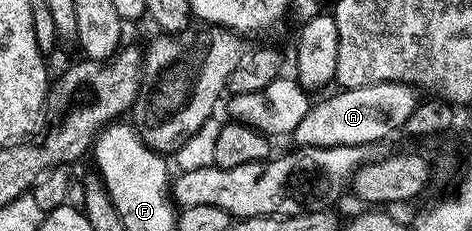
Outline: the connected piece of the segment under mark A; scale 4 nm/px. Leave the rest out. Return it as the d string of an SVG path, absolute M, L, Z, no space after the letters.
M383 81L382 83L370 83L366 87L358 87L357 89L340 89L336 91L336 94L333 97L328 97L325 101L320 101L311 106L308 110L308 114L306 115L306 119L302 119L302 123L298 123L298 127L293 133L290 134L291 140L297 146L303 147L306 145L321 145L322 147L334 147L335 145L372 145L373 143L377 143L376 141L380 141L383 137L388 137L392 132L397 129L397 131L403 130L404 124L406 123L406 119L410 119L410 111L414 111L414 107L416 106L416 102L418 100L418 93L413 86L403 85L398 81Z

